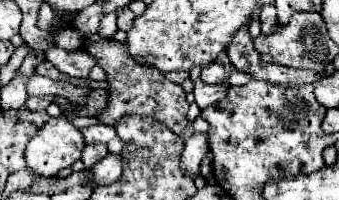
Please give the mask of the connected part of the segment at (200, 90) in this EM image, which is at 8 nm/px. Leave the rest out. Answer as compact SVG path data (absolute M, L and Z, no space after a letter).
M200 67L190 69L190 79L194 83L194 95L196 95L196 105L200 109L206 109L208 105L214 105L226 95L226 85L208 85L200 79Z

